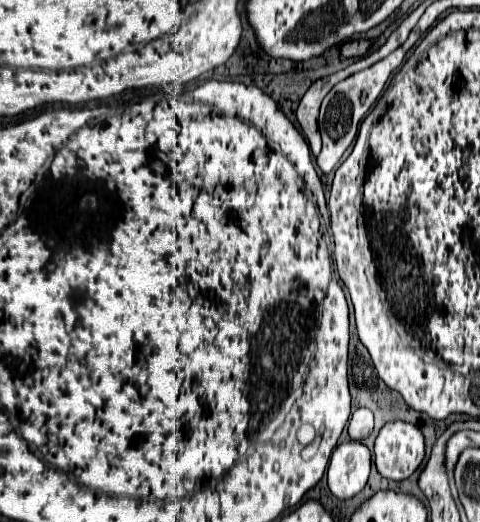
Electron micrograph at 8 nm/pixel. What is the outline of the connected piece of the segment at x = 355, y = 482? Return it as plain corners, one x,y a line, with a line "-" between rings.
361,441
337,445
327,471
327,483
331,493
337,499
351,499
365,487
369,471
371,451

